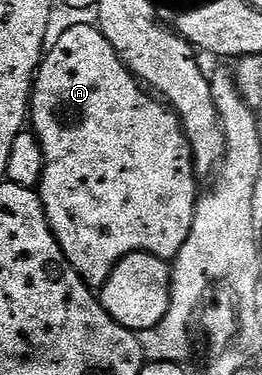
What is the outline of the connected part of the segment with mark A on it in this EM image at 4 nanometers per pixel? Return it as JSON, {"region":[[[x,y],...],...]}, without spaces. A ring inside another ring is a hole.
{"region":[[[94,24],[71,25],[59,38],[50,42],[44,52],[35,74],[31,90],[31,108],[29,110],[29,125],[35,138],[41,143],[45,151],[45,171],[39,180],[37,192],[43,200],[43,210],[47,216],[49,227],[69,263],[81,275],[86,285],[102,287],[109,279],[113,267],[121,259],[131,253],[152,253],[154,257],[174,259],[185,247],[185,239],[189,239],[189,231],[193,227],[195,205],[201,196],[200,182],[195,175],[195,160],[191,154],[191,144],[179,117],[170,105],[164,103],[158,96],[152,95],[125,67],[123,60],[116,55],[109,39]]]}

